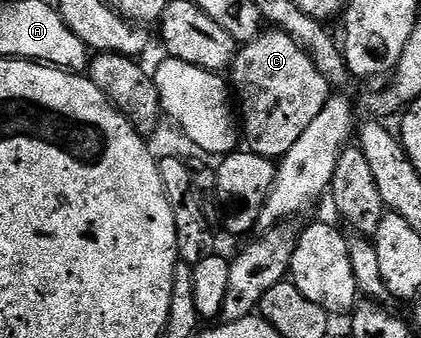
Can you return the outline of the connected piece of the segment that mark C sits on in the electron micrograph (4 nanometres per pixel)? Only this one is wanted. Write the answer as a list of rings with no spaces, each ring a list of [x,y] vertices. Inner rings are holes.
[[[275,28],[265,29],[252,42],[243,43],[237,49],[230,67],[230,90],[238,103],[238,118],[242,123],[242,138],[247,149],[263,158],[279,160],[283,158],[298,136],[310,128],[310,123],[317,118],[318,112],[327,104],[330,97],[330,84],[322,72],[316,70],[312,57],[300,47],[286,32]]]

